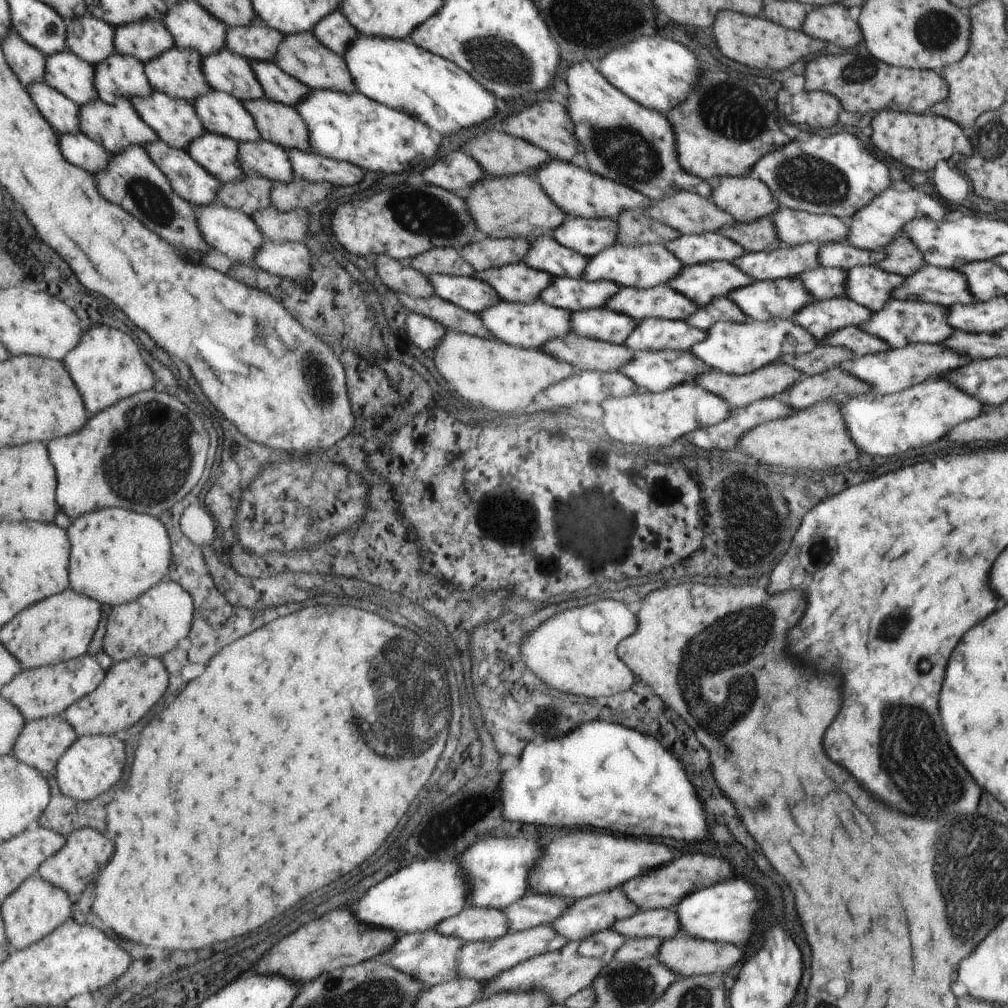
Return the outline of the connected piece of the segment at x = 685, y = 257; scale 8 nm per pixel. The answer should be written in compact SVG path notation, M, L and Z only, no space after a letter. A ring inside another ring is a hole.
M717 232L681 234L665 246L688 267L718 261L734 263L747 253L740 243Z

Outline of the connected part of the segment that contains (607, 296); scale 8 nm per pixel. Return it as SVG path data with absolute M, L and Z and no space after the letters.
M554 277L552 284L540 294L542 302L548 306L573 312L604 308L614 294L620 292L618 283L599 280L587 281L583 278Z

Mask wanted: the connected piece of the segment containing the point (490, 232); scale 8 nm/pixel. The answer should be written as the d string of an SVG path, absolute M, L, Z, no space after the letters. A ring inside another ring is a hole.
M514 174L496 178L487 176L474 184L468 192L462 194L468 206L468 212L476 220L476 228L492 238L524 238L531 244L534 240L551 236L556 228L566 222L568 216L543 189L534 176Z

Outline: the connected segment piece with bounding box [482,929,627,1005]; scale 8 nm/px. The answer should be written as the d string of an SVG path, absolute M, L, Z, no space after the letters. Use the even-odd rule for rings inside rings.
M612 929L600 931L590 939L592 948L594 948L592 954L602 954L602 956L582 956L580 946L584 948L584 940L568 941L563 949L531 958L522 965L515 966L514 969L506 970L494 980L483 982L482 999L500 994L500 992L544 992L544 994L548 994L548 998L552 998L552 1005L564 1004L568 997L591 986L600 973L615 960L616 952L627 941L624 935L618 934L616 930Z

